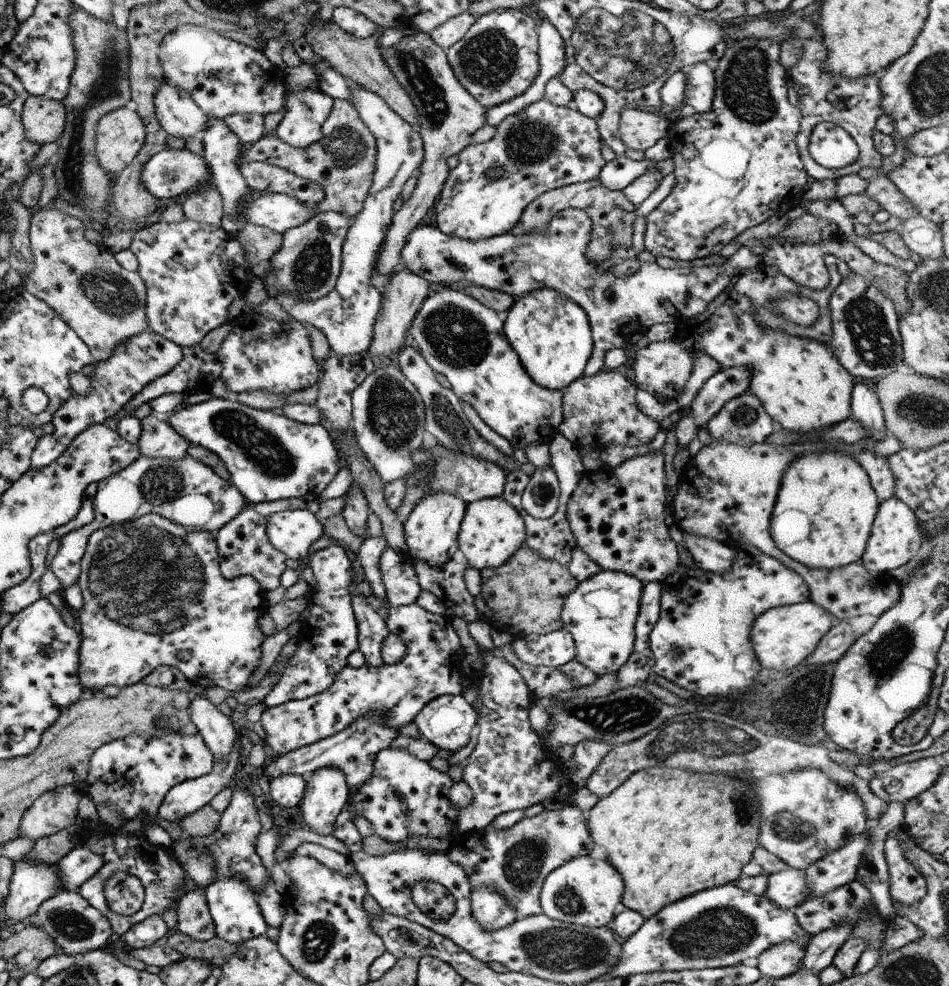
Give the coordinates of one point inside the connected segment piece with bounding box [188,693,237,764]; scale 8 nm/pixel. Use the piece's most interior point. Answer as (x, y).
(217, 730)

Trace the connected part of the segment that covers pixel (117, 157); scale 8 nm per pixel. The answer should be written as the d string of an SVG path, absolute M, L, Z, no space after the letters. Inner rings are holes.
M117 108L99 118L95 150L100 166L113 178L134 160L145 142L145 124L136 111Z

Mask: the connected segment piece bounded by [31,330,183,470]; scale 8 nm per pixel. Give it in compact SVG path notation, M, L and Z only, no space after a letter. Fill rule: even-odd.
M152 330L142 332L136 336L132 336L130 340L126 340L124 344L118 344L112 352L112 356L108 360L102 360L102 362L94 363L94 373L90 377L91 390L86 396L82 396L73 392L60 408L57 408L53 412L52 424L54 425L54 432L46 434L37 439L37 444L34 448L34 452L31 454L31 468L38 470L46 468L51 462L54 462L60 456L76 436L81 432L84 432L90 425L105 423L108 418L114 417L138 392L142 391L142 388L149 382L156 380L159 376L170 372L174 366L176 366L183 357L183 352L178 344L174 344L171 340L164 338L162 335L156 334Z

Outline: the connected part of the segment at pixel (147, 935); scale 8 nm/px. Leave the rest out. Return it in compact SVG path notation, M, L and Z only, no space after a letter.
M154 914L136 923L126 934L123 934L122 940L130 944L132 948L145 949L155 943L163 942L169 933L170 929L166 926L164 918Z

